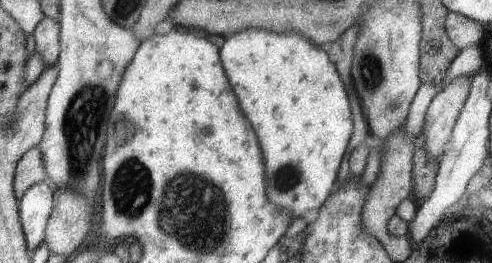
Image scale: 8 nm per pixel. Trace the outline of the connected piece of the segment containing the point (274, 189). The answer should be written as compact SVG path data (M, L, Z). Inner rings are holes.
M246 28L230 36L224 42L224 46L220 48L220 57L222 58L222 64L224 64L224 70L227 71L227 78L232 92L239 100L239 106L247 116L248 122L255 128L255 134L260 138L260 146L264 146L264 162L268 162L267 198L271 200L274 206L278 206L278 210L290 210L292 221L299 217L304 218L307 212L319 209L330 198L328 194L330 194L330 190L332 190L332 186L338 178L340 164L342 164L346 148L350 144L350 134L352 134L350 102L348 102L348 94L344 90L344 82L342 82L336 66L330 62L328 54L324 50L312 43L310 39L304 38L302 34L298 34L298 32L278 34L260 28Z

